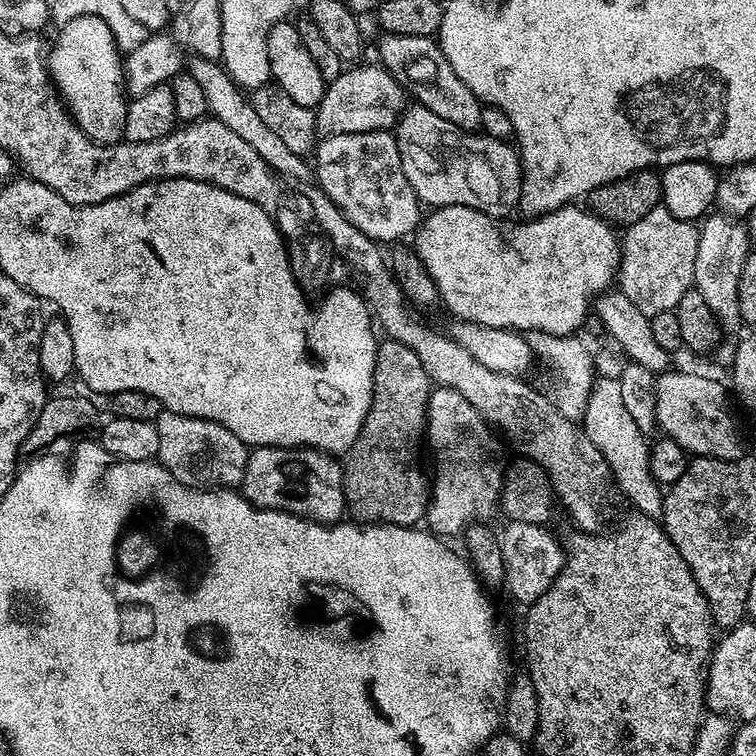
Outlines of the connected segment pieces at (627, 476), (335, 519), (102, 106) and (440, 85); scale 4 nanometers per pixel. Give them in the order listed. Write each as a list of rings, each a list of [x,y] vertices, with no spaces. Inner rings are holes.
[[[595,377],[589,393],[587,406],[582,419],[584,433],[590,442],[598,447],[611,468],[615,487],[628,498],[641,515],[652,519],[661,519],[664,510],[664,492],[662,486],[649,472],[649,445],[646,434],[638,429],[638,424],[627,412],[623,404],[622,386],[617,377]]]
[[[252,448],[238,488],[255,508],[288,512],[316,524],[338,524],[346,516],[341,461],[316,448]]]
[[[79,16],[69,20],[59,29],[60,37],[56,45],[50,48],[46,56],[49,77],[67,111],[76,125],[97,144],[119,144],[124,140],[126,130],[126,114],[128,100],[126,99],[126,77],[122,63],[122,53],[116,47],[116,39],[112,36],[110,26],[97,16]]]
[[[384,34],[380,40],[379,63],[404,87],[405,93],[417,100],[421,109],[446,118],[463,132],[476,132],[482,122],[482,105],[470,86],[454,74],[454,66],[446,58],[439,43],[430,36],[414,34]]]

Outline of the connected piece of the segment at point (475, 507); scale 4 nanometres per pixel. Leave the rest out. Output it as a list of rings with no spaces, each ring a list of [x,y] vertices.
[[[437,387],[433,391],[428,399],[426,444],[429,449],[432,447],[436,469],[430,472],[426,524],[435,535],[459,537],[471,524],[491,521],[491,516],[497,515],[506,464],[496,453],[496,439],[492,425],[480,417],[458,390]]]

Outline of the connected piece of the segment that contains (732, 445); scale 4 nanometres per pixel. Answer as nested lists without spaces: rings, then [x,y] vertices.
[[[674,368],[659,373],[656,378],[656,422],[659,429],[678,442],[689,455],[732,461],[740,460],[746,454],[728,394],[722,383],[708,376],[696,372],[676,372]]]

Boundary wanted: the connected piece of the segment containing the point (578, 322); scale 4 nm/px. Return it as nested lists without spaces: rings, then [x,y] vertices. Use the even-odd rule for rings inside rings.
[[[575,203],[566,204],[562,208],[555,208],[553,212],[546,213],[545,216],[525,219],[523,221],[525,224],[512,224],[505,232],[500,229],[501,221],[497,217],[488,216],[485,212],[479,212],[470,206],[446,206],[429,211],[429,216],[427,213],[423,217],[420,227],[414,233],[414,247],[422,266],[426,266],[426,274],[430,274],[430,278],[434,278],[434,286],[440,295],[440,304],[448,307],[456,320],[469,320],[491,328],[511,328],[512,331],[521,334],[546,332],[552,335],[571,336],[579,333],[578,330],[583,326],[588,312],[590,316],[590,309],[593,307],[597,295],[609,291],[617,279],[620,267],[621,237],[613,225],[607,224],[592,211],[576,207],[580,206]]]

